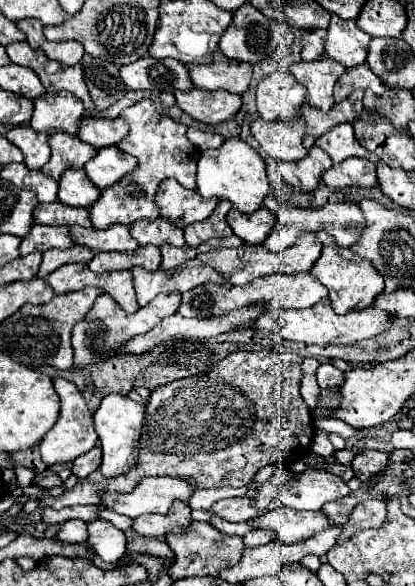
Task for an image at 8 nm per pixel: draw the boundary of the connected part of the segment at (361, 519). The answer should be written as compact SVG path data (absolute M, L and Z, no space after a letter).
M371 499L371 501L359 503L353 509L349 521L345 523L343 537L339 537L337 545L343 545L349 537L359 533L361 529L379 529L379 527L383 527L385 519L387 519L387 505L385 505L385 501Z

